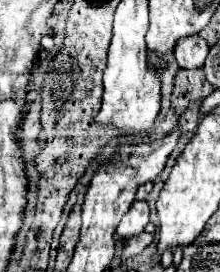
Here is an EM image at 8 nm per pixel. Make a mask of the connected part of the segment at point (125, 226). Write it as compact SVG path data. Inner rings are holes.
M133 201L131 209L123 215L119 227L117 227L117 235L121 239L129 239L133 235L139 235L145 225L149 223L149 205L147 201Z

